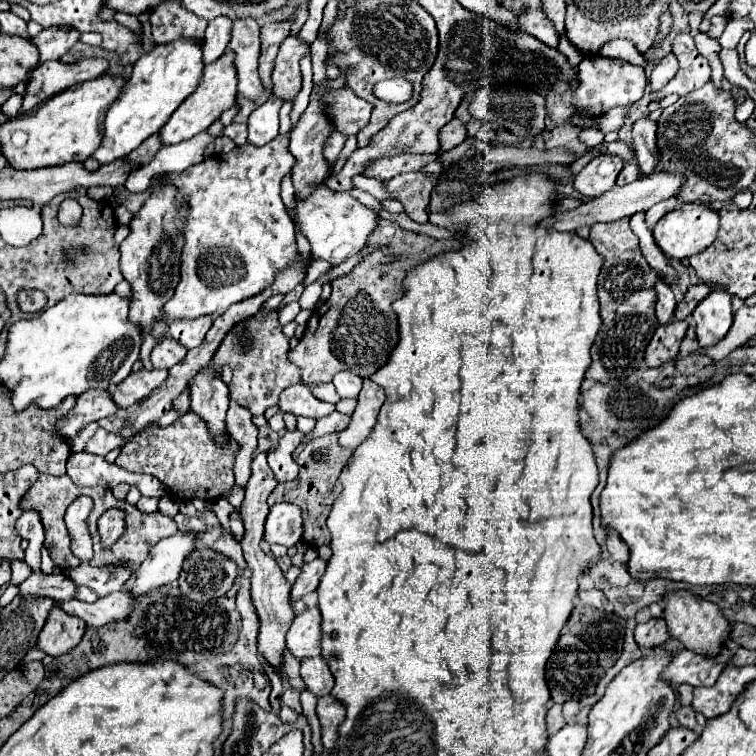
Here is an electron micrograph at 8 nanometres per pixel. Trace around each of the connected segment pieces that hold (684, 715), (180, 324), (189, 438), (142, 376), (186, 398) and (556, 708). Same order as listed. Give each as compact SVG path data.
M680 707L674 711L674 717L678 719L678 723L686 729L694 729L696 727L696 719L694 719L694 711L692 707Z
M202 315L196 319L176 319L176 323L172 323L170 327L170 335L186 349L192 349L204 341L208 329L212 327L212 321L212 315Z
M186 413L170 427L148 427L136 437L132 437L120 449L116 465L126 471L146 473L160 479L164 487L172 491L172 495L180 501L190 501L196 497L202 501L214 501L222 495L222 491L234 485L232 465L238 455L238 449L240 447L234 439L228 439L226 447L216 445L210 439L208 429L204 427L204 421L194 413Z
M140 369L132 375L128 375L128 379L124 379L124 383L118 383L110 395L112 401L120 407L126 409L138 401L142 401L144 397L148 397L148 393L152 393L156 387L160 387L160 383L166 379L168 371L166 369Z
M190 383L186 387L186 391L182 391L174 401L172 401L172 407L180 411L180 417L190 409Z
M552 705L552 707L548 709L546 725L548 725L548 735L554 735L556 731L560 731L560 729L564 727L564 719L562 719L562 705Z

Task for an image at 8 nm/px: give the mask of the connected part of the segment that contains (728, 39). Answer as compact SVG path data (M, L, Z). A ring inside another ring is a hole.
M730 17L728 19L728 25L726 25L724 33L722 33L722 37L718 39L720 47L734 49L738 45L740 37L744 35L744 31L750 31L750 29L754 29L752 19L746 19L746 17Z

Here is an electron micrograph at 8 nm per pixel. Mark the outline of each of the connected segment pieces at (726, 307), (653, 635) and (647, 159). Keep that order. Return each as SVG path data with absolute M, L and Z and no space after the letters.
M712 289L712 293L694 309L692 317L696 321L698 345L710 347L718 343L730 331L730 323L732 323L730 295Z
M650 619L648 623L638 625L634 631L634 639L640 647L648 647L648 649L662 647L670 639L668 629L666 629L666 621L664 619Z
M642 117L634 123L634 151L640 165L642 175L650 175L656 169L656 159L660 159L660 151L656 147L656 123L648 117Z

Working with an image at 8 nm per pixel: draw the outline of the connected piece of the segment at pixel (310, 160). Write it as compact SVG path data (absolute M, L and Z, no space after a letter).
M314 87L312 95L310 95L310 105L308 105L308 109L302 113L300 121L296 123L296 127L294 127L294 129L290 131L290 135L288 135L288 137L290 137L290 153L292 153L294 159L296 159L296 163L294 163L292 169L290 169L296 199L308 199L308 195L312 195L314 187L320 185L320 183L326 179L326 175L330 173L330 171L328 171L330 165L328 165L328 161L324 159L322 149L324 149L326 137L334 131L334 127L332 127L328 115L324 113L320 99L322 99L322 91Z

